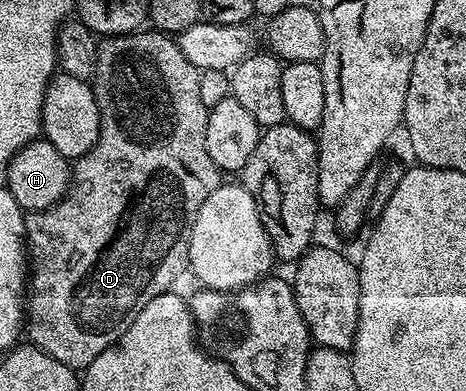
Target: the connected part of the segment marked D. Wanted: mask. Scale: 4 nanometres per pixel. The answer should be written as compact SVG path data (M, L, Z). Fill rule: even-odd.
M138 31L121 33L118 37L106 37L97 46L96 61L93 64L91 84L95 103L99 107L99 137L87 155L76 158L71 165L69 190L64 197L38 213L29 213L25 218L25 239L27 257L31 262L31 276L27 281L27 337L32 344L43 350L51 359L59 359L68 369L84 371L107 347L111 347L135 323L135 315L151 303L159 295L170 292L173 285L181 277L181 272L189 269L189 240L191 227L195 223L195 215L199 215L199 207L222 184L223 174L211 163L211 155L207 155L207 119L209 108L199 95L199 79L201 70L197 69L179 51L176 40L172 36L156 31Z

